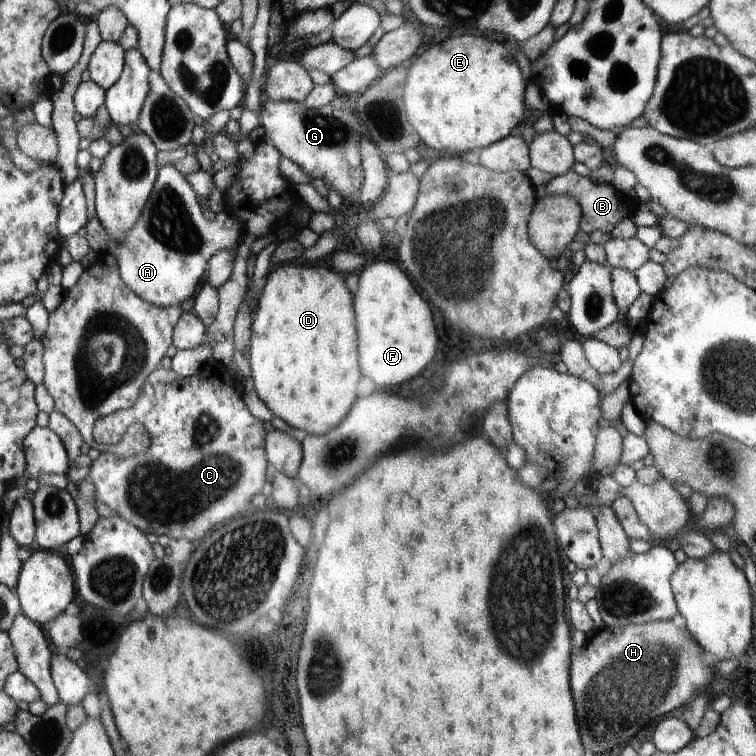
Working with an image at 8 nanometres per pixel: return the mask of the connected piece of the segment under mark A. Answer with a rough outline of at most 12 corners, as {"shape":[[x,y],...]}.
{"shape":[[160,166],[138,222],[109,250],[124,284],[168,308],[237,222],[207,219],[190,183]]}

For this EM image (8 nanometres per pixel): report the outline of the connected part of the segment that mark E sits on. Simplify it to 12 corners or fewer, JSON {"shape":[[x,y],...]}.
{"shape":[[445,36],[403,92],[424,144],[459,156],[524,122],[508,45]]}

